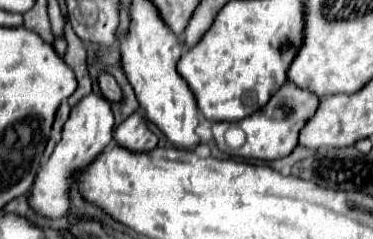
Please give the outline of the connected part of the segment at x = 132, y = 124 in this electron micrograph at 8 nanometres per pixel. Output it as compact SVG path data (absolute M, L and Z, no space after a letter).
M135 112L115 130L115 144L131 152L151 152L157 146L157 136L145 126L143 114Z

